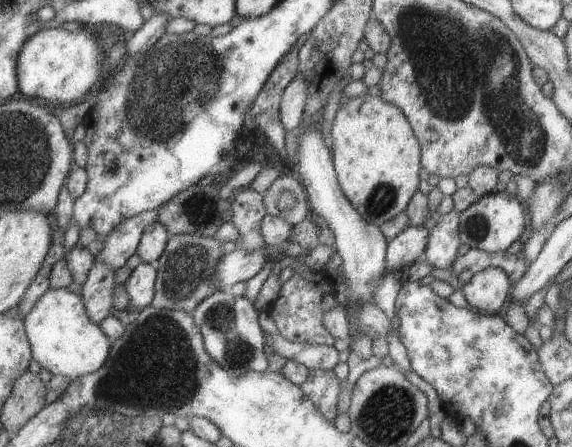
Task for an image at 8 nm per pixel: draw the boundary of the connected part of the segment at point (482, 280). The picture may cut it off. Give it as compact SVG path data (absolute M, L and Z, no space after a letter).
M486 267L464 276L461 291L472 309L491 315L506 303L511 285L500 267Z

